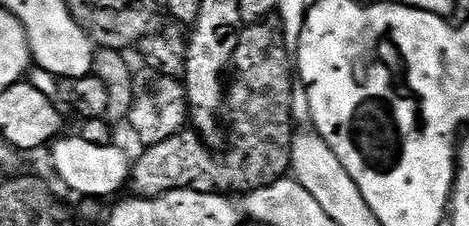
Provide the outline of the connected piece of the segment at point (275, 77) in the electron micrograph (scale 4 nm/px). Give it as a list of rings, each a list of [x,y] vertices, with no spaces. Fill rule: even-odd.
[[[276,23],[250,25],[240,30],[238,47],[232,56],[230,84],[226,89],[226,121],[228,117],[228,150],[221,161],[208,154],[205,138],[195,128],[185,127],[178,135],[170,135],[157,145],[149,145],[130,169],[130,189],[137,197],[160,197],[163,193],[189,189],[199,193],[243,195],[275,181],[285,180],[292,168],[292,91],[294,88],[294,57],[283,29]]]

